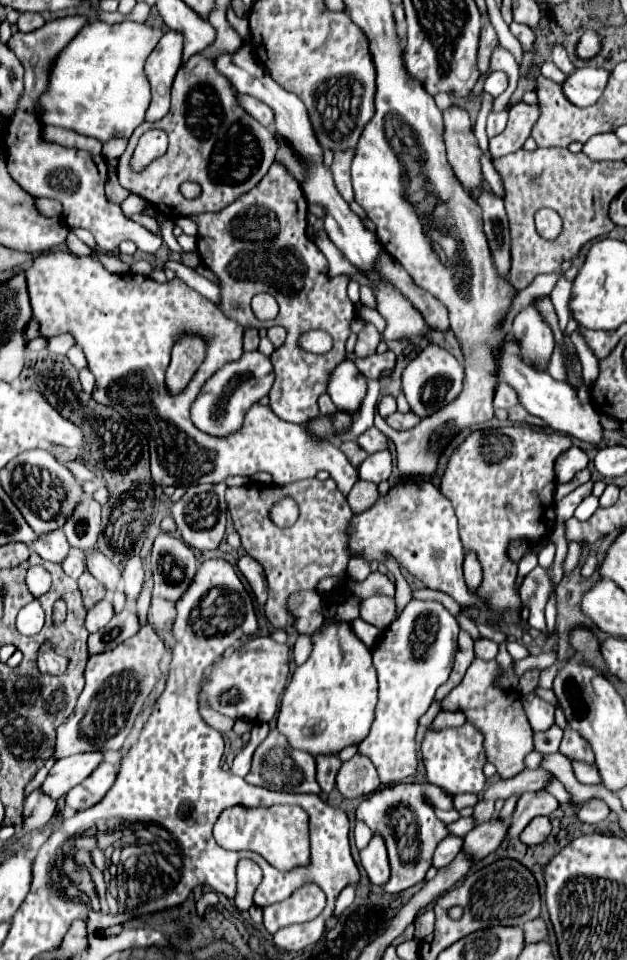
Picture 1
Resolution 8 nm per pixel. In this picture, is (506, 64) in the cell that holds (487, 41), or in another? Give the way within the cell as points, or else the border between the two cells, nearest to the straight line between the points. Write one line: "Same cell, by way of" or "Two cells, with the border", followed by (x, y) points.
Two cells, with the border (487, 72), (487, 70), (489, 69), (492, 49), (499, 43)

